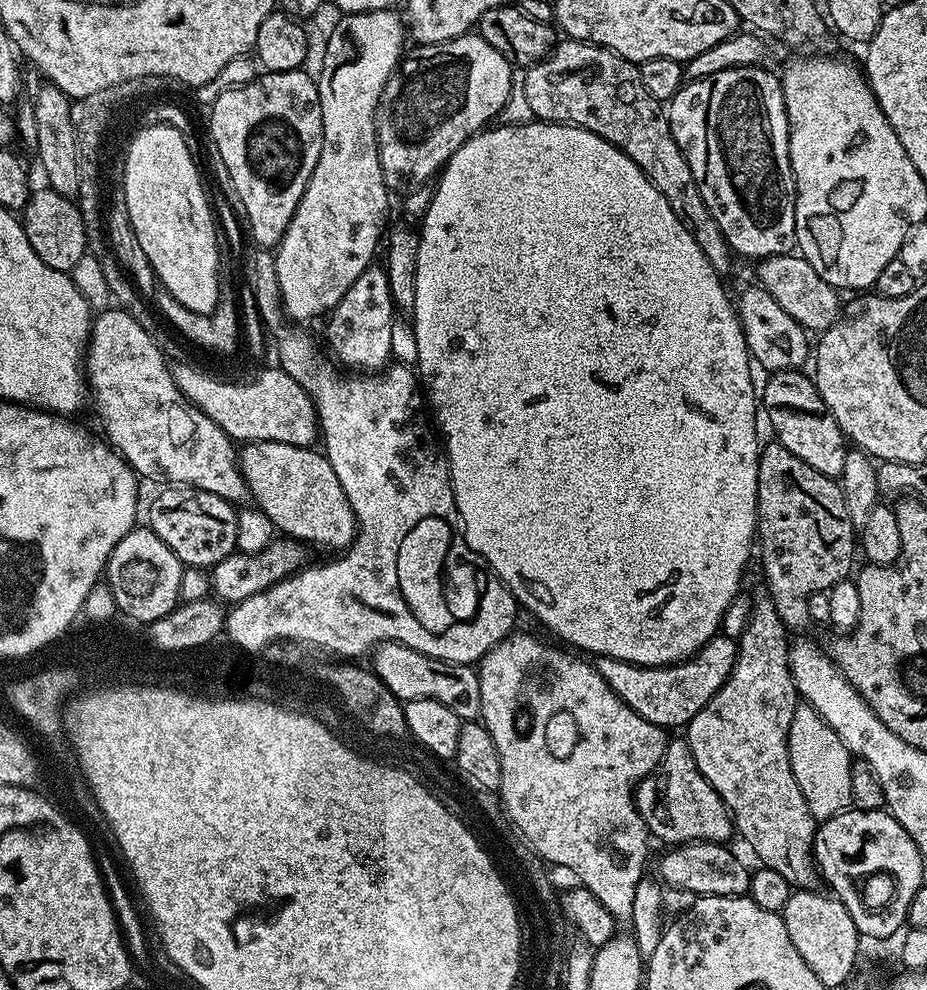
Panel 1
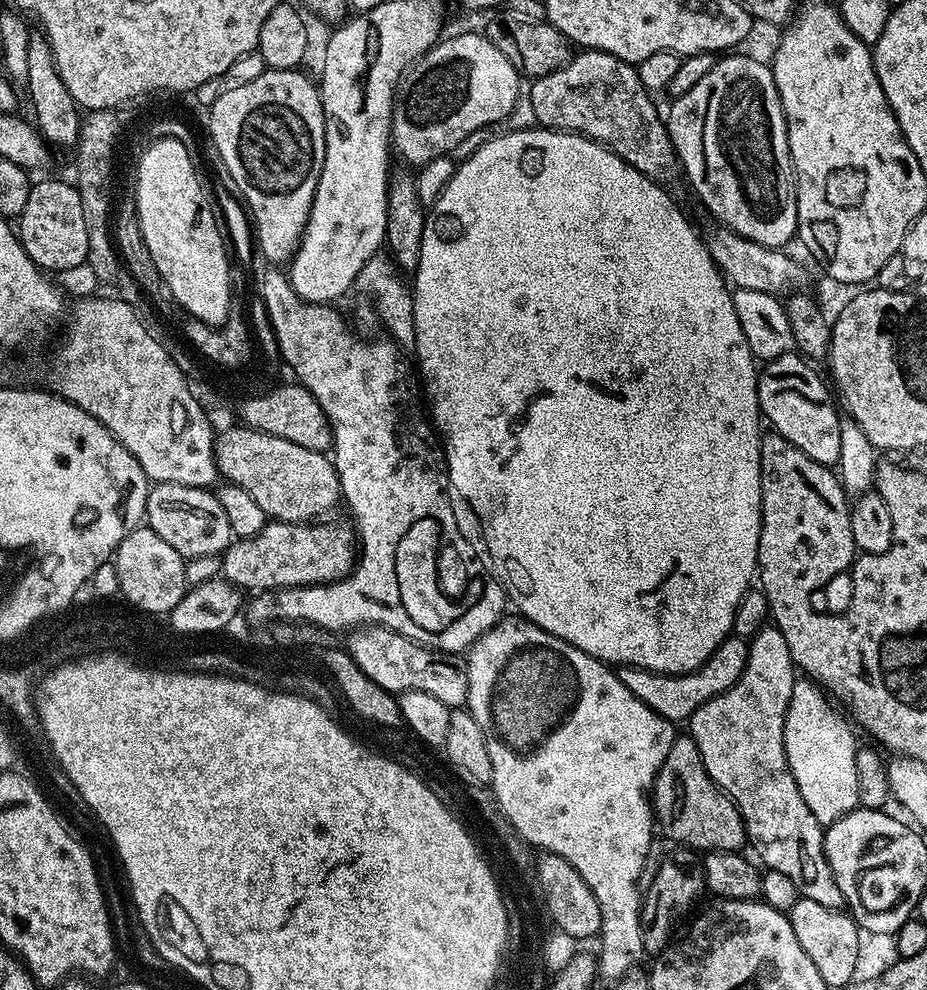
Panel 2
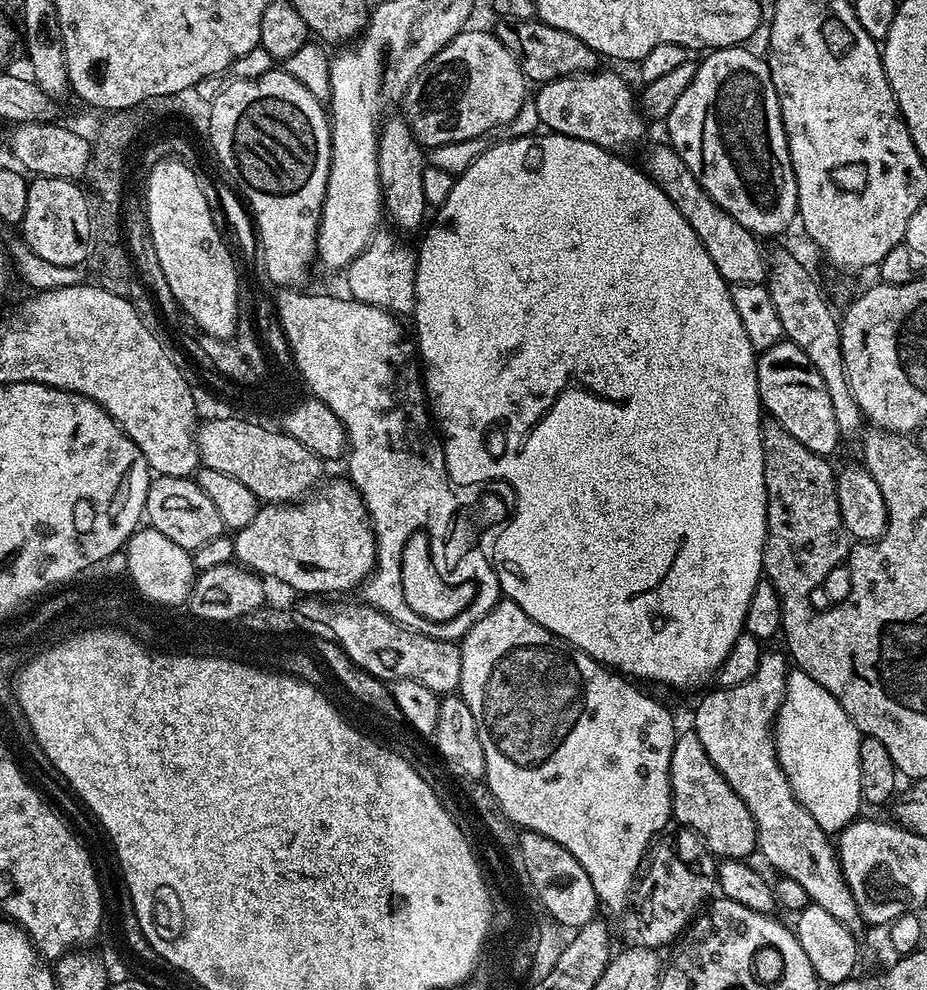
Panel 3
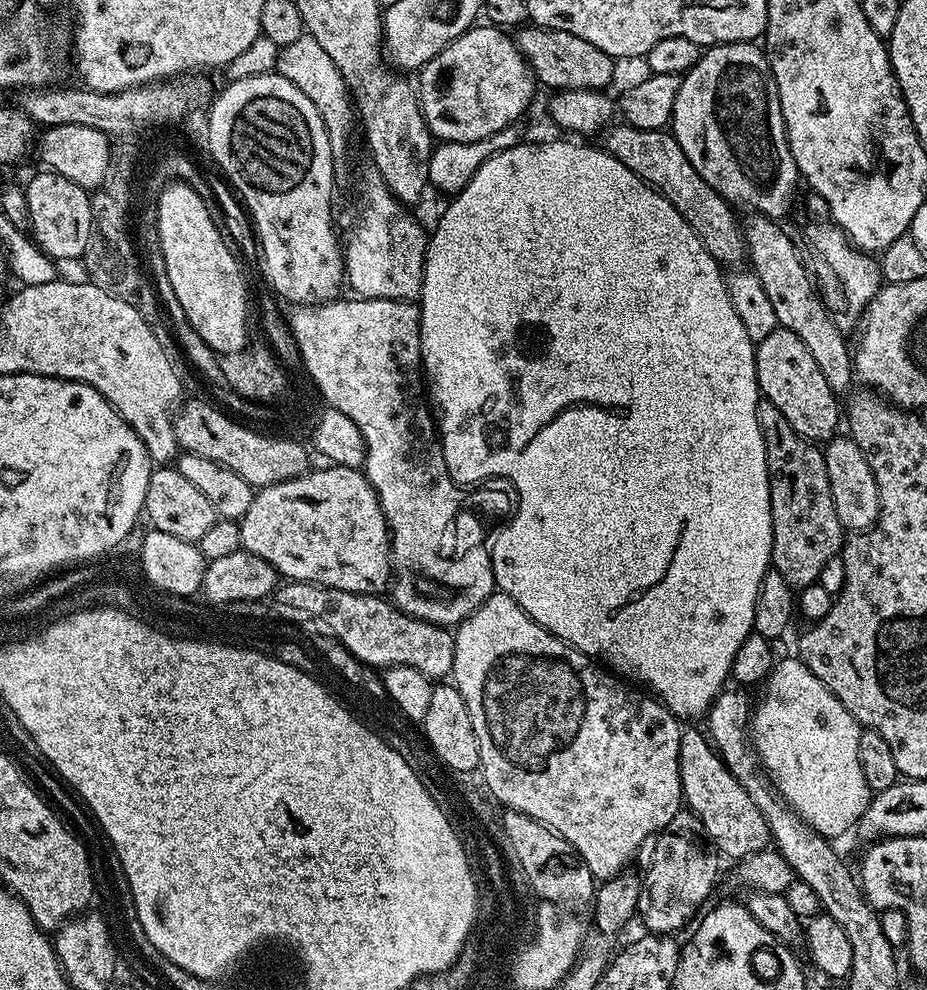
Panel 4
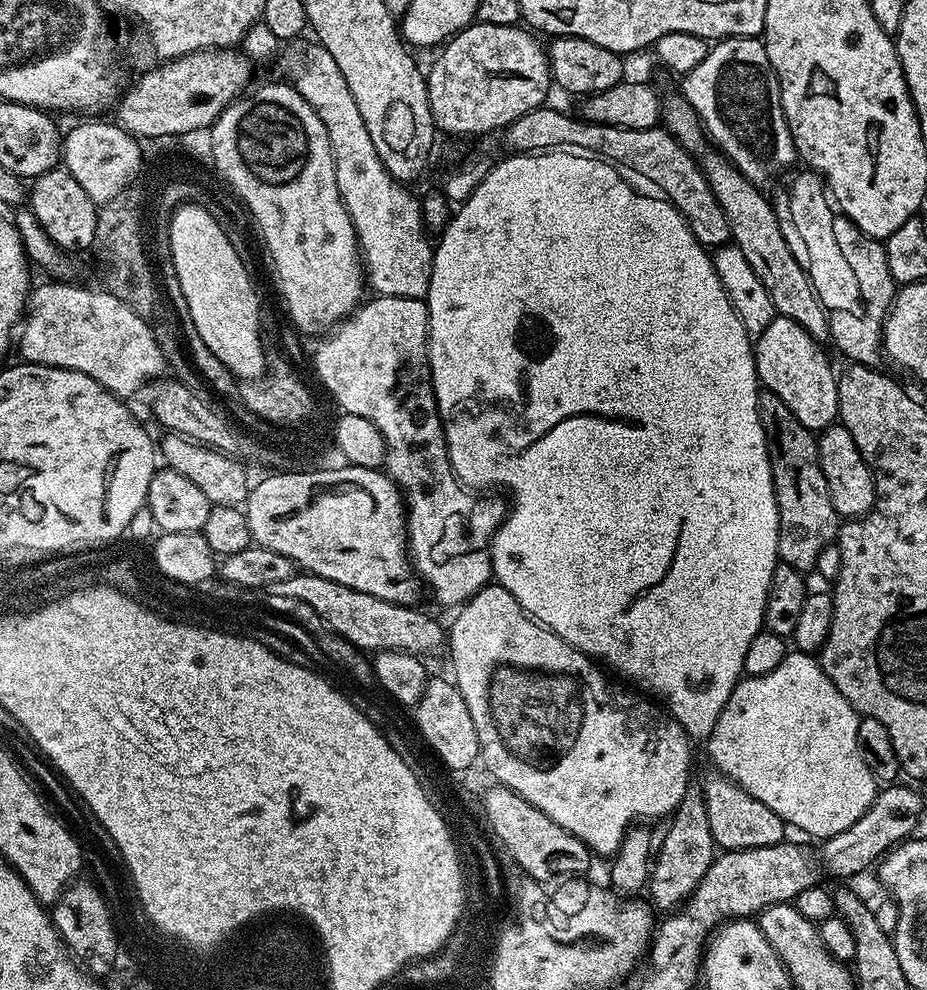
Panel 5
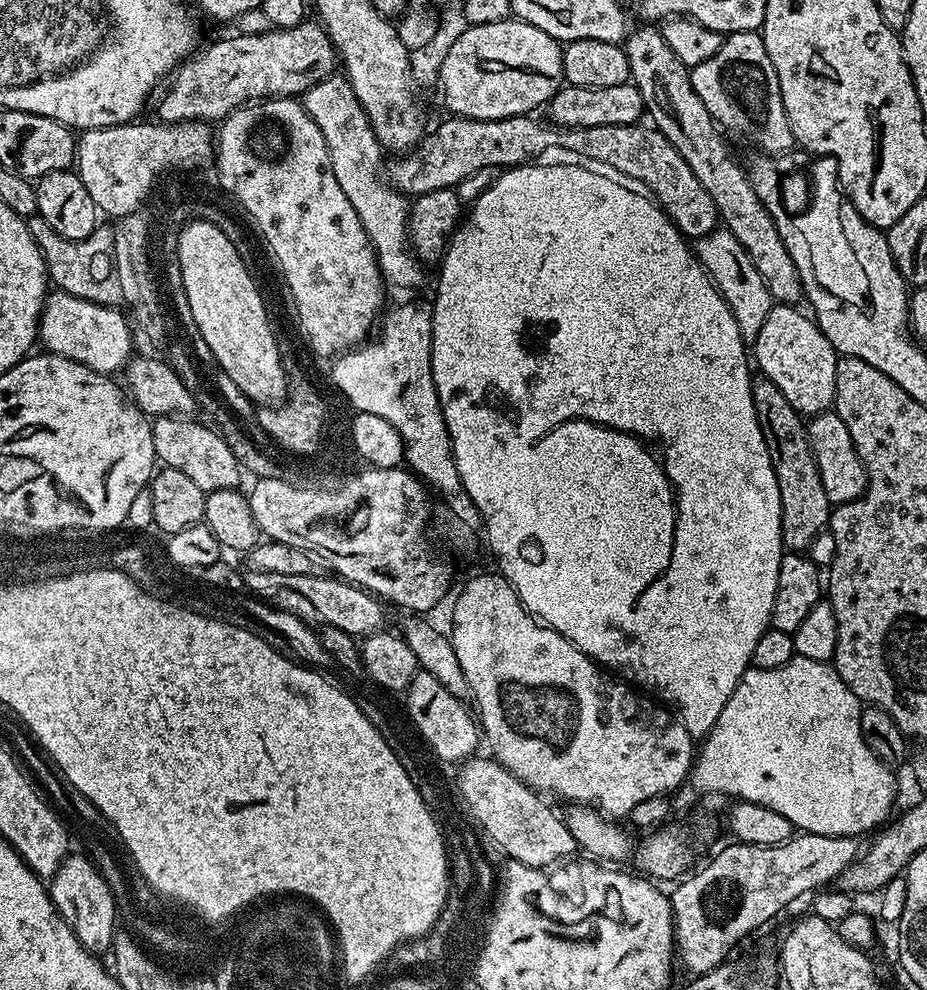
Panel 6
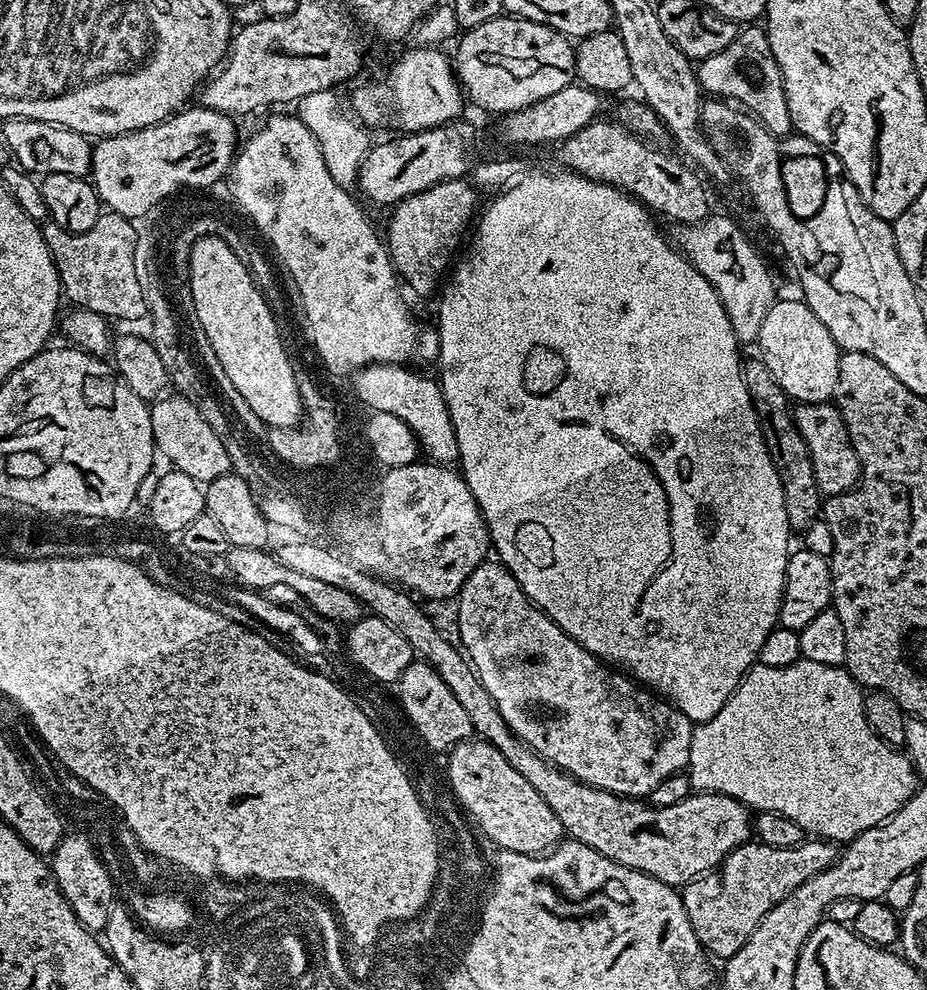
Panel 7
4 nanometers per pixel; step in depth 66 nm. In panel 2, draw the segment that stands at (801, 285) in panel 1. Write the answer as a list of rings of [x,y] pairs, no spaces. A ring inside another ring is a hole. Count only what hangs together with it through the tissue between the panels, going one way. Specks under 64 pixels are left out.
[[[716,226],[716,229],[714,229],[709,236],[706,236],[706,243],[708,252],[712,256],[712,261],[719,266],[721,274],[724,275],[724,278],[728,281],[729,285],[735,286],[736,288],[762,290],[766,294],[779,297],[781,295],[780,292],[788,294],[793,290],[799,289],[796,287],[804,280],[803,266],[800,265],[798,261],[791,260],[786,254],[787,251],[779,248],[767,248],[758,242],[750,242],[746,238],[742,238],[738,233],[731,232],[731,230],[723,226]]]

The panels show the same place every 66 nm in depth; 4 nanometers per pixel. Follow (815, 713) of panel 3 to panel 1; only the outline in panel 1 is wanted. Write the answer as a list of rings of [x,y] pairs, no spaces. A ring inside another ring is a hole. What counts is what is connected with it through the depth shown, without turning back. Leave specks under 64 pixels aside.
[[[797,718],[790,722],[788,753],[794,770],[794,778],[806,798],[817,821],[823,822],[837,816],[852,804],[850,794],[850,770],[853,757],[842,742],[842,738],[831,729],[826,721],[819,718],[803,720]]]

